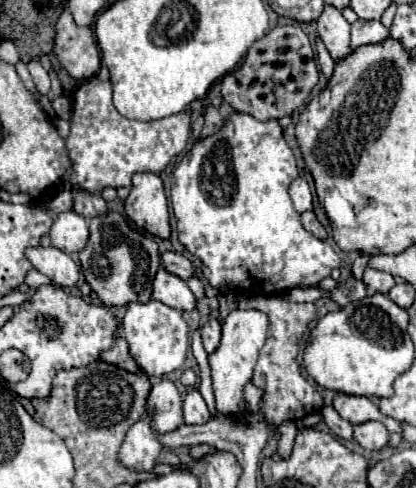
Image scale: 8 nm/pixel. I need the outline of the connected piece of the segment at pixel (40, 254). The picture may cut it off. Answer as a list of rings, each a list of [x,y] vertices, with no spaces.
[[[28,247],[26,257],[34,269],[50,277],[52,283],[60,287],[72,287],[80,277],[80,269],[72,257],[56,247]]]

